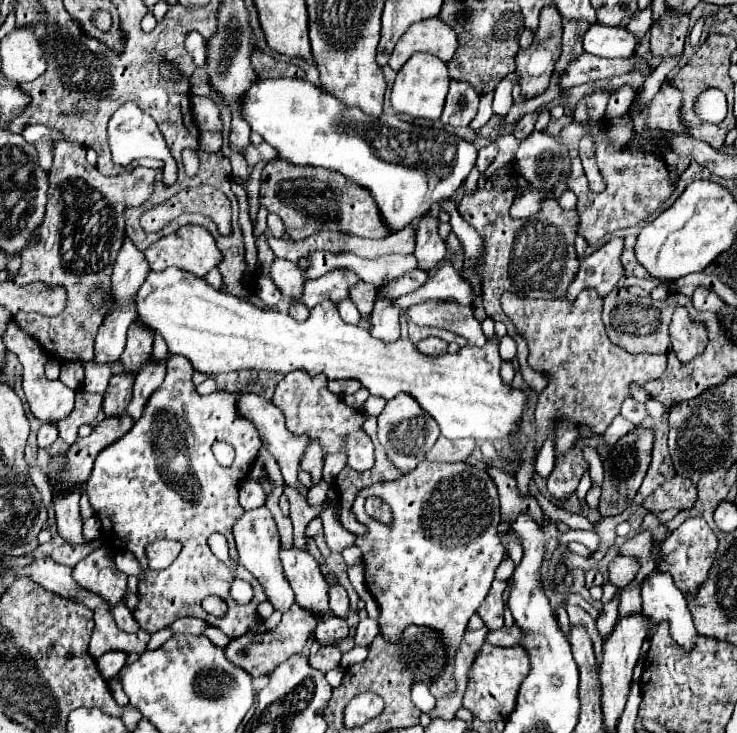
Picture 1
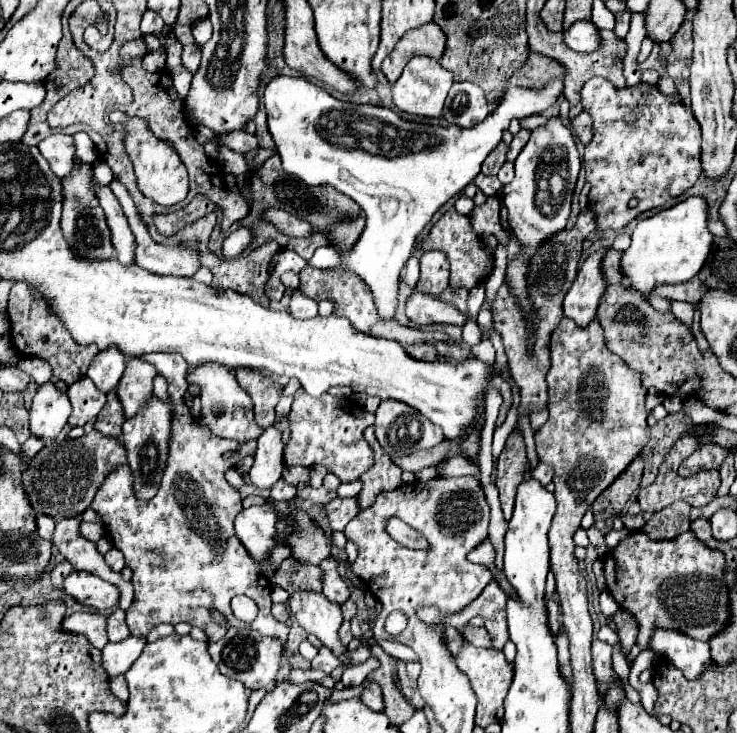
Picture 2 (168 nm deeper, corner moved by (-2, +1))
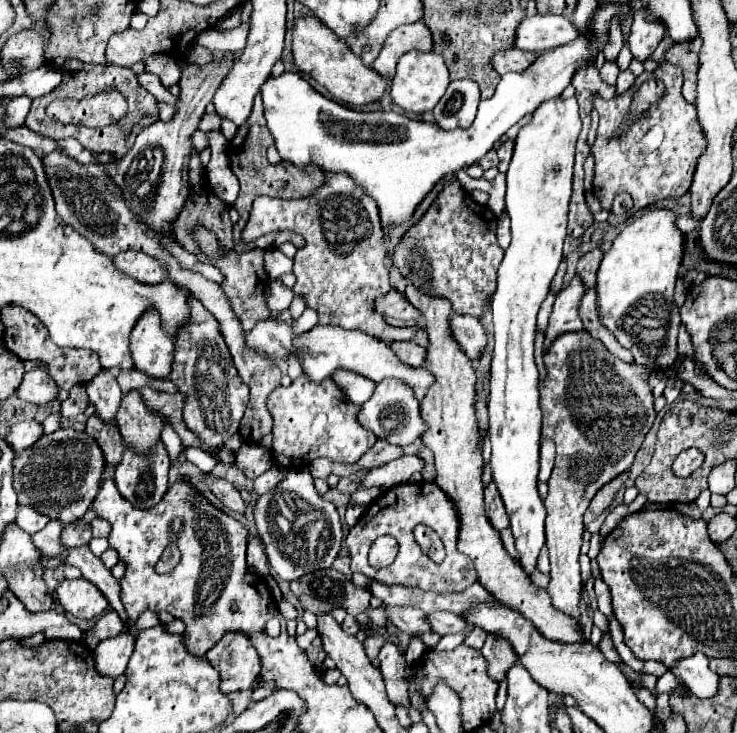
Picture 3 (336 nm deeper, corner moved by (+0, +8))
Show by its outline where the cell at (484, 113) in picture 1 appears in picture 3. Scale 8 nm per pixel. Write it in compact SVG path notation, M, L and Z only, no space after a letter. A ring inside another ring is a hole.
M510 48L510 50L504 50L504 52L494 54L494 58L490 60L490 64L492 64L494 70L502 76L502 74L506 74L506 72L526 70L526 68L534 62L534 56L536 56L534 52Z

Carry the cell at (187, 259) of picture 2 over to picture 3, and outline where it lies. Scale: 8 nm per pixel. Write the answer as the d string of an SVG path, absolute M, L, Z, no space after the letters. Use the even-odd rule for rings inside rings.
M138 250L120 252L118 256L114 256L114 266L142 284L158 284L166 280L166 270L160 266L160 262L154 262L154 258Z

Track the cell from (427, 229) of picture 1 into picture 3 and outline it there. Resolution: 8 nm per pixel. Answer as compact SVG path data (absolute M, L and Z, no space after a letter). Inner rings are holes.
M412 284L406 286L404 296L414 308L422 312L426 320L428 346L426 346L424 368L432 370L434 386L430 386L430 390L426 392L426 398L420 402L420 416L426 422L426 432L422 434L422 442L434 452L436 470L438 470L438 476L436 476L438 488L444 490L446 496L454 502L454 508L458 508L458 514L460 514L458 550L470 556L470 560L474 562L474 568L478 572L478 582L498 602L520 610L520 614L524 614L524 618L528 618L544 638L564 642L564 644L584 642L586 636L582 632L580 622L556 610L550 602L546 588L536 588L532 584L530 576L522 570L520 562L514 560L510 554L506 554L500 542L500 534L490 526L484 514L482 454L478 452L480 434L478 434L478 422L474 414L476 372L472 368L472 360L460 350L458 342L452 336L450 322L448 322L452 312L450 302L446 298L426 296Z

